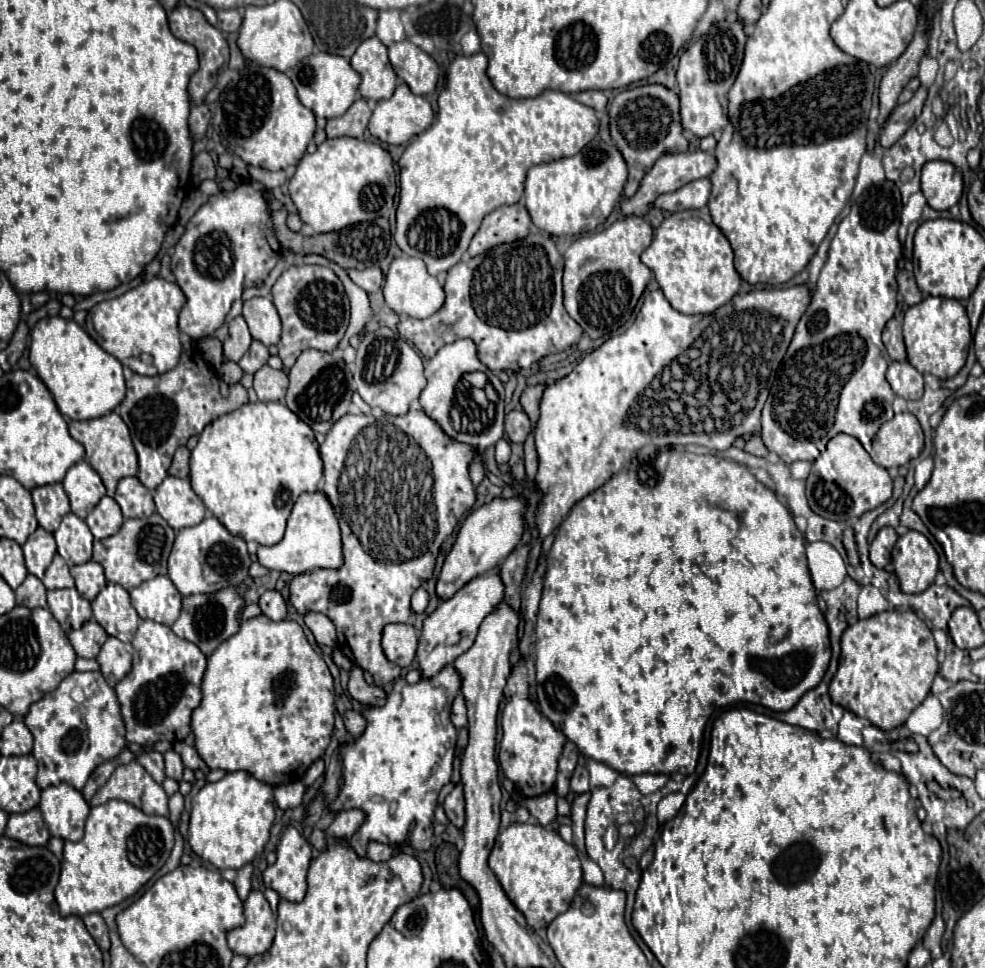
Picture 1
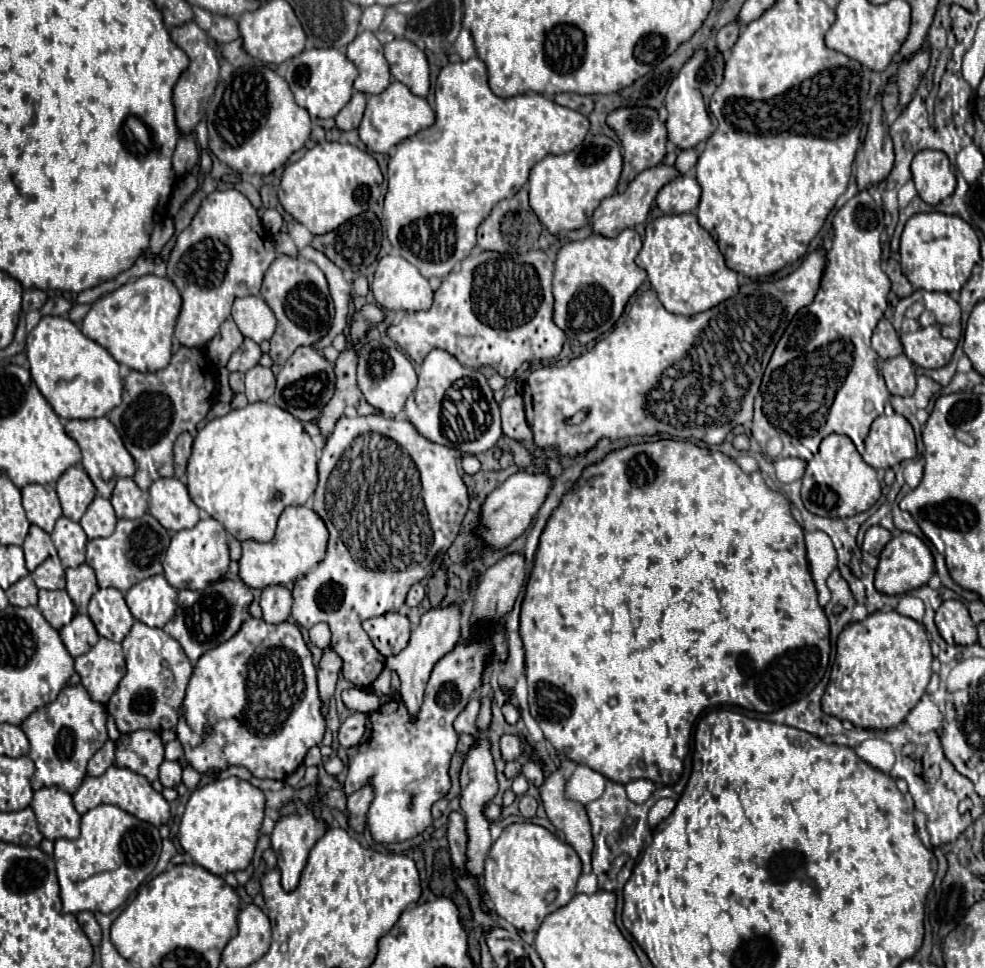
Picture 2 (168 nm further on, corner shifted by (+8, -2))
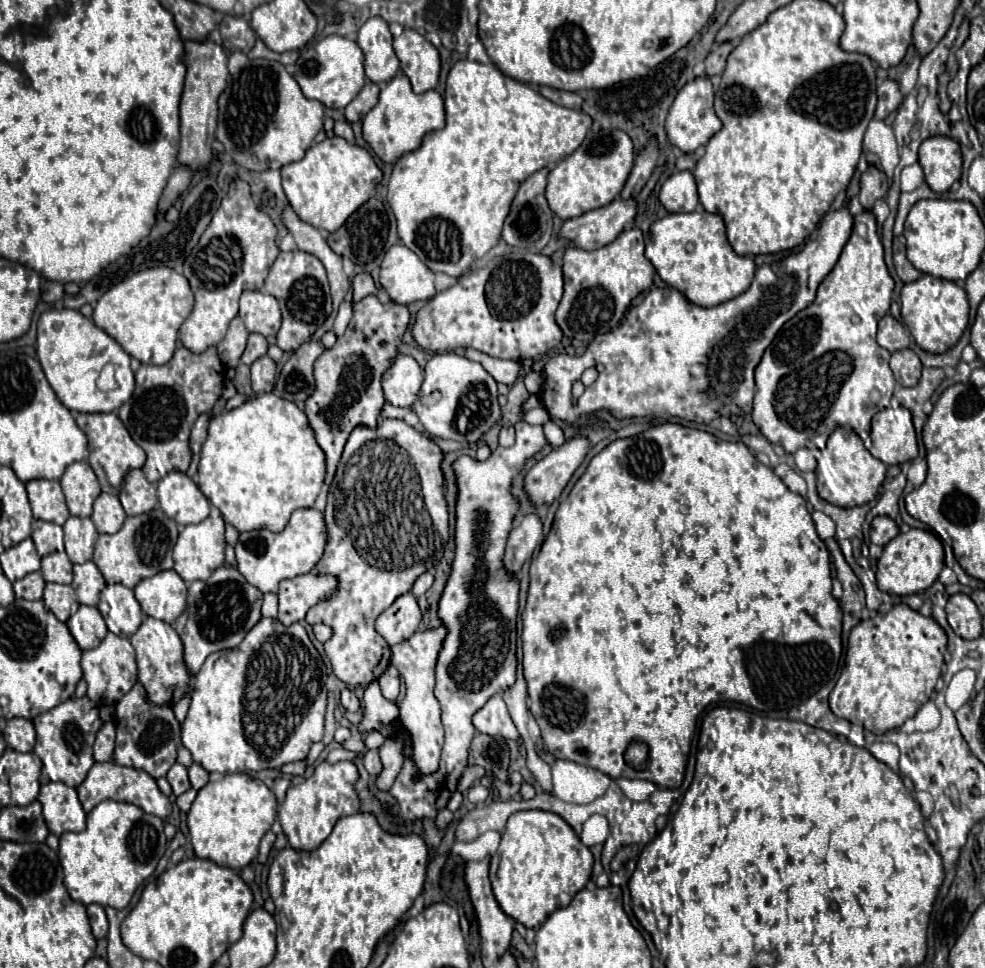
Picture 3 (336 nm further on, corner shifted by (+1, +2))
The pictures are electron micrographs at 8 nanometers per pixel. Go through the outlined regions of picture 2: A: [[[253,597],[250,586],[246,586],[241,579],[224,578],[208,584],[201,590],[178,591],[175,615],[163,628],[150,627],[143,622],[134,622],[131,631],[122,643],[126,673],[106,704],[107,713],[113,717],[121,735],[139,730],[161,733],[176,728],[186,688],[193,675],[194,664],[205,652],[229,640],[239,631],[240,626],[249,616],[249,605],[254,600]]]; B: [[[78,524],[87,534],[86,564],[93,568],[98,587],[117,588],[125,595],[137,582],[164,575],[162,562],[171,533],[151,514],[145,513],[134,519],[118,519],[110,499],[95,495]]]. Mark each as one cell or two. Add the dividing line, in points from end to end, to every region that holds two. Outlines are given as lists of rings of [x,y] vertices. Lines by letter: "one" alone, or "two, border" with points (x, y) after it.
A: two, border (162, 628), (180, 645), (193, 665)
B: two, border (118, 519), (109, 535), (88, 539)

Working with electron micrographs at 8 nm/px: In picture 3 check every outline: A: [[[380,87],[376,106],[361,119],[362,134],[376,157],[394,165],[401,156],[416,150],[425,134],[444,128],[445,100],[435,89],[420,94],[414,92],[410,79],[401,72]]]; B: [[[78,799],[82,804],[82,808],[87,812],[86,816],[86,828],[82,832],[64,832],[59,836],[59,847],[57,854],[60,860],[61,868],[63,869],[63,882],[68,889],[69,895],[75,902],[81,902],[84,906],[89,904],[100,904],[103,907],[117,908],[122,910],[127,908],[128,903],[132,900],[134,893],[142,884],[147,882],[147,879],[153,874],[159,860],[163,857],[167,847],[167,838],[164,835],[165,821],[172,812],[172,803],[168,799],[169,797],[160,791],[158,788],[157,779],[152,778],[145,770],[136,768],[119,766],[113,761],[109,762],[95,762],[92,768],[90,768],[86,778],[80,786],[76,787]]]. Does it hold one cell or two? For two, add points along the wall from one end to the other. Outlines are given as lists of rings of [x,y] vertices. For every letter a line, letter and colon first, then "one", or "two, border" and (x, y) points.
A: one
B: two, border (87, 813), (100, 801), (114, 799), (133, 803), (163, 820)

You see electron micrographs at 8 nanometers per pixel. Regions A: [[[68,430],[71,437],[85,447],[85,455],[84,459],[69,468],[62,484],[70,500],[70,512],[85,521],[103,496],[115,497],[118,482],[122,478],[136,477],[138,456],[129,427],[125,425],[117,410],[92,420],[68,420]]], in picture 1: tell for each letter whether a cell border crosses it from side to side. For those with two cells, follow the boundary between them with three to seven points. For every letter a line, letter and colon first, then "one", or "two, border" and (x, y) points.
A: two, border (83, 460), (99, 476), (106, 494)

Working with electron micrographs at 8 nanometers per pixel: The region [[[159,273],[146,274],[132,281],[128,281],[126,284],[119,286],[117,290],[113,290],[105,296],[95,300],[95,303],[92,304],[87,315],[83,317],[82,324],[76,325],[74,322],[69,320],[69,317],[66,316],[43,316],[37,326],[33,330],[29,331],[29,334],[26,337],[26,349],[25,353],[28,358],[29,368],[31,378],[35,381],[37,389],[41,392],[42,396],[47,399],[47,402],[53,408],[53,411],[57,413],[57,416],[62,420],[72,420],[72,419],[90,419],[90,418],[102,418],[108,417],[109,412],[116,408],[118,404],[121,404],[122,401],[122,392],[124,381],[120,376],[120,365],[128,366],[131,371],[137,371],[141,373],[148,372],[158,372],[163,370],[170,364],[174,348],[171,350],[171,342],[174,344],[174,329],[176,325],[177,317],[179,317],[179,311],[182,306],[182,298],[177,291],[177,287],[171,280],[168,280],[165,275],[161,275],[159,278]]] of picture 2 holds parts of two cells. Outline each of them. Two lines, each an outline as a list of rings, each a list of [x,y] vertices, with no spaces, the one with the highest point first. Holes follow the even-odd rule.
[[[146,274],[95,300],[79,325],[81,333],[100,344],[119,365],[141,373],[158,372],[170,364],[174,329],[182,298],[165,275]]]
[[[43,316],[26,337],[25,353],[32,380],[60,419],[108,417],[109,412],[121,404],[124,381],[120,376],[120,365],[103,346],[82,334],[80,327],[68,316]]]

